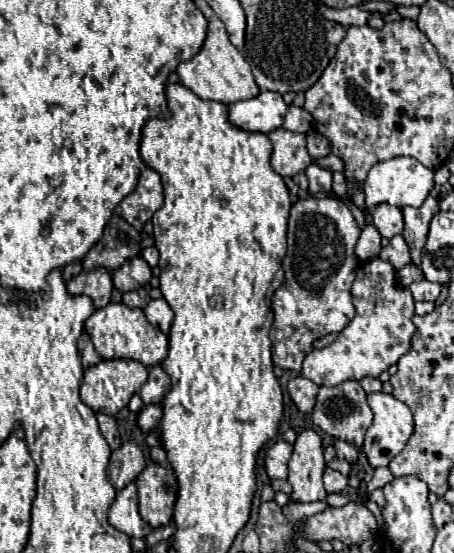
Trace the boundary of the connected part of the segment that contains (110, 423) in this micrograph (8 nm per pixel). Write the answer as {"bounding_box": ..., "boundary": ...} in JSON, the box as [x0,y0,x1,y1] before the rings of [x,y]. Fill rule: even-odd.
{"bounding_box":[96,414,120,450],"boundary":[[[98,414],[96,418],[98,418],[98,424],[100,424],[102,436],[110,444],[110,448],[116,450],[120,446],[120,436],[118,436],[118,430],[116,430],[116,420],[112,416],[108,416],[108,414]]]}

